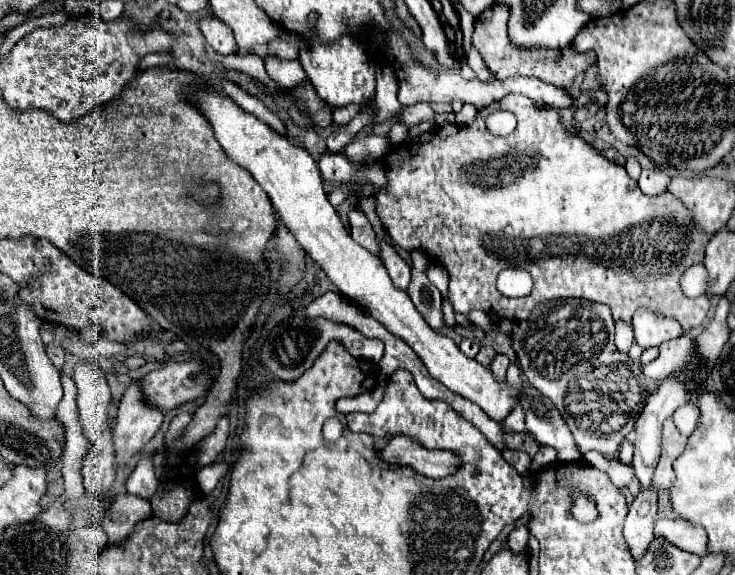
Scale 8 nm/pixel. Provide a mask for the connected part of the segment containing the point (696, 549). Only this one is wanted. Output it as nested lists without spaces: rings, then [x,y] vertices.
[[[660,519],[654,525],[654,537],[662,539],[664,543],[670,543],[682,551],[694,553],[704,557],[706,555],[706,535],[698,527],[688,527],[684,521],[672,521],[672,519]]]

